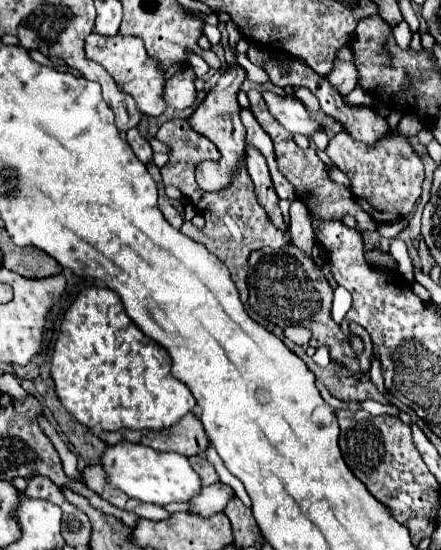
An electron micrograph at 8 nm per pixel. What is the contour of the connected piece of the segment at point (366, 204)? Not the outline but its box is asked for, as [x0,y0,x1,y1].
[327,129,425,223]

